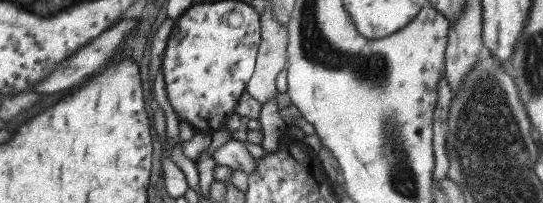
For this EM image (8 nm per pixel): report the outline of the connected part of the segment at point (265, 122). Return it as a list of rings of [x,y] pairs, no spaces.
[[[269,98],[261,105],[258,113],[258,124],[261,126],[263,138],[257,150],[274,152],[282,136],[282,131],[286,128],[285,123],[280,119],[276,100]]]

